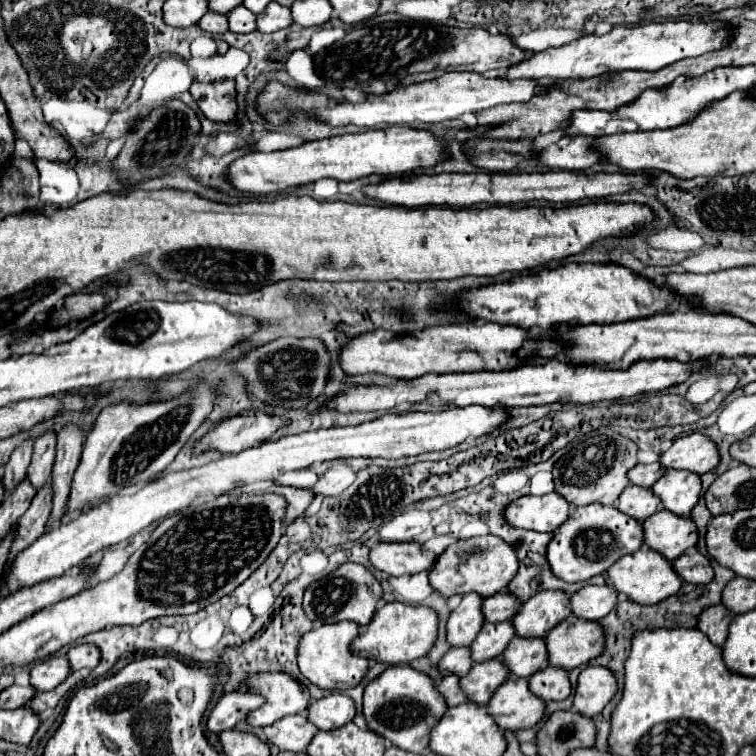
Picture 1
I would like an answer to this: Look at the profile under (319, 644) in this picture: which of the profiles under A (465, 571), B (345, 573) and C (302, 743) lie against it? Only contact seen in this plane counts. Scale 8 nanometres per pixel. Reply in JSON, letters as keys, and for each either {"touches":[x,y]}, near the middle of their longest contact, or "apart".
{"A":"apart","B":{"touches":[339,622]},"C":"apart"}

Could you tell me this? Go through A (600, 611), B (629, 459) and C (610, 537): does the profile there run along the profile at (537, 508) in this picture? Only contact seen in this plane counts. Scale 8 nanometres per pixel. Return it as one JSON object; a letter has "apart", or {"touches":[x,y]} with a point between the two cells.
{"A":"apart","B":{"touches":[564,498]},"C":{"touches":[564,521]}}

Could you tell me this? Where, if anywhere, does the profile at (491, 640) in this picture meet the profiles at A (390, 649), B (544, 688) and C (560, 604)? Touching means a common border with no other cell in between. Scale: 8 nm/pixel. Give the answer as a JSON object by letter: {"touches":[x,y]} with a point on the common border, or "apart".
{"A":"apart","B":"apart","C":{"touches":[513,627]}}

